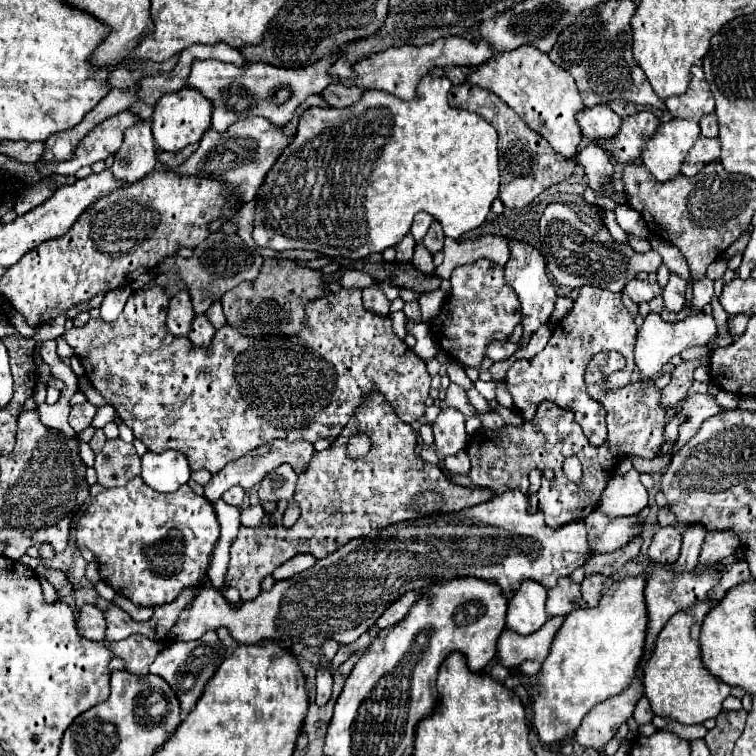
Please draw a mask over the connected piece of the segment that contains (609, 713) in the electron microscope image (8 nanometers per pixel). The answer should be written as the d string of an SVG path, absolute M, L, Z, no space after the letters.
M634 678L628 690L604 700L586 714L586 718L578 726L574 740L580 746L602 750L604 744L616 734L616 730L632 716L634 706L640 700L640 694L642 694L642 684L638 678Z

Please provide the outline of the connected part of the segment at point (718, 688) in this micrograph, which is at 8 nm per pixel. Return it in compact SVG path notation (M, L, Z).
M702 600L690 610L674 614L662 628L656 640L652 658L644 670L644 692L650 700L652 714L678 720L682 724L702 724L708 718L716 718L722 712L722 702L730 696L732 686L712 676L700 656L700 628L704 616L714 608L714 600Z

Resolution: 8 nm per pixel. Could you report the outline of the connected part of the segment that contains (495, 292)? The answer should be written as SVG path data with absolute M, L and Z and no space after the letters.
M476 260L472 264L464 264L464 266L458 266L452 276L450 276L450 284L452 284L452 290L450 294L446 296L444 300L444 306L442 310L438 312L438 316L434 318L434 324L438 328L432 328L432 320L430 320L430 332L432 336L438 340L440 348L456 362L460 362L462 366L480 366L482 360L486 358L486 348L490 342L506 342L510 338L510 334L514 332L516 324L520 324L520 318L522 318L522 312L520 312L520 302L518 302L518 296L516 292L506 284L504 280L504 266L500 264L494 264L492 260Z

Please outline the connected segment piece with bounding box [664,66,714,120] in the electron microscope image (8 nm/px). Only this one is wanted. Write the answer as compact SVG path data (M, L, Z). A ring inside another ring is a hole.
M700 66L692 68L692 80L682 96L672 96L666 102L666 108L674 118L692 118L700 120L702 116L714 112L714 96L704 80L704 70Z

